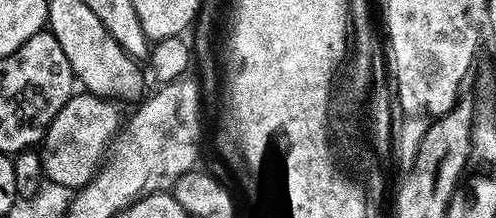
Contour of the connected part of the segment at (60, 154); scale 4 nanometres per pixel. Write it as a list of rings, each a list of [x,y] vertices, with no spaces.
[[[76,93],[71,96],[70,101],[65,105],[65,109],[61,109],[61,113],[57,113],[57,117],[51,128],[48,129],[47,138],[41,147],[43,173],[46,182],[63,185],[78,193],[98,177],[99,172],[108,162],[109,152],[112,150],[113,144],[120,138],[125,127],[125,115],[123,119],[119,108],[121,107],[118,102],[102,99],[92,94]]]

